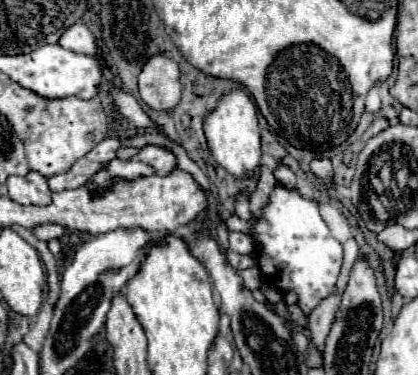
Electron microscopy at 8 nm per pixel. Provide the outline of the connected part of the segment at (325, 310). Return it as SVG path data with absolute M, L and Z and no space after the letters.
M332 293L330 297L326 297L310 315L308 315L308 329L312 335L312 341L316 343L316 347L322 351L324 347L324 339L330 331L330 325L334 321L334 315L340 307L340 293Z

